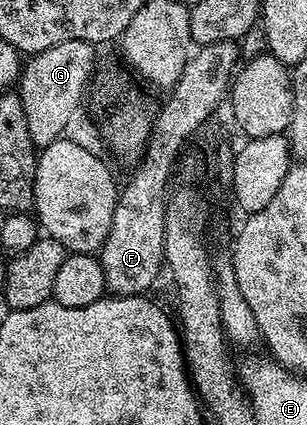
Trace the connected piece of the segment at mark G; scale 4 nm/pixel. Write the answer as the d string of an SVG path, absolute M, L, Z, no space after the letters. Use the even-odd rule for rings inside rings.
M72 40L56 44L52 48L44 48L44 52L31 54L25 59L16 92L24 104L24 112L28 116L28 132L35 147L52 144L69 131L66 129L69 128L70 121L82 102L86 86L88 90L95 73L94 50L95 43Z

